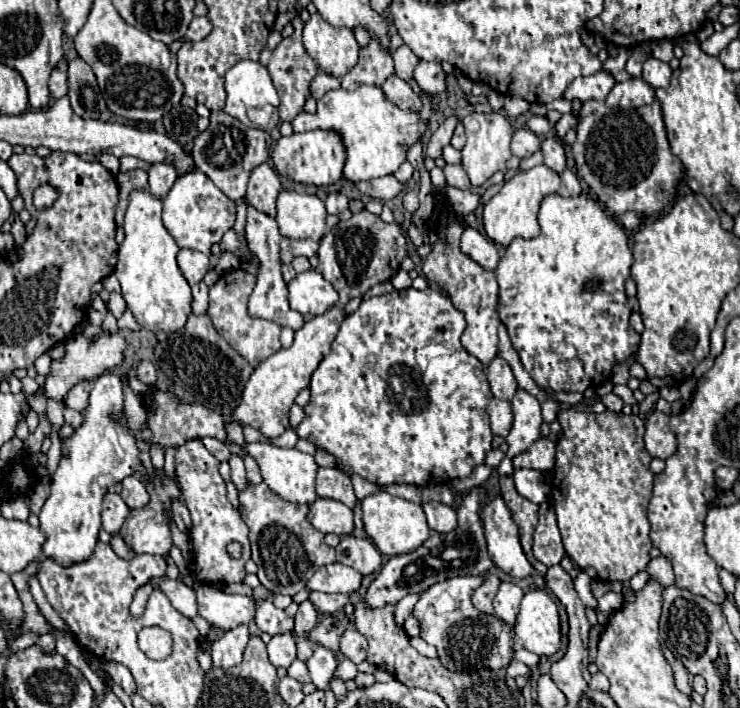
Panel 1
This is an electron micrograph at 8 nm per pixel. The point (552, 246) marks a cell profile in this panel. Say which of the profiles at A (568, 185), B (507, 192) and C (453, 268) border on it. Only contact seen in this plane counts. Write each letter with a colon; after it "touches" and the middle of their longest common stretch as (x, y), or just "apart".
A: touches (571, 196)
B: touches (537, 222)
C: touches (497, 295)

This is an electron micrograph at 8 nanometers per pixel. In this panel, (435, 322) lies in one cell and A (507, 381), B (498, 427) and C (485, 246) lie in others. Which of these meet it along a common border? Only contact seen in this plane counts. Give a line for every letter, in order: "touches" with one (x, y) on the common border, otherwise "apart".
A: touches (488, 382)
B: touches (488, 416)
C: apart

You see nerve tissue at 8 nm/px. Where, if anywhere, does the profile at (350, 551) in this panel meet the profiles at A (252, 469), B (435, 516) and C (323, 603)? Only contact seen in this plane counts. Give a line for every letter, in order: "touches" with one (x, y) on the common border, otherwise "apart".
A: apart
B: apart
C: apart

